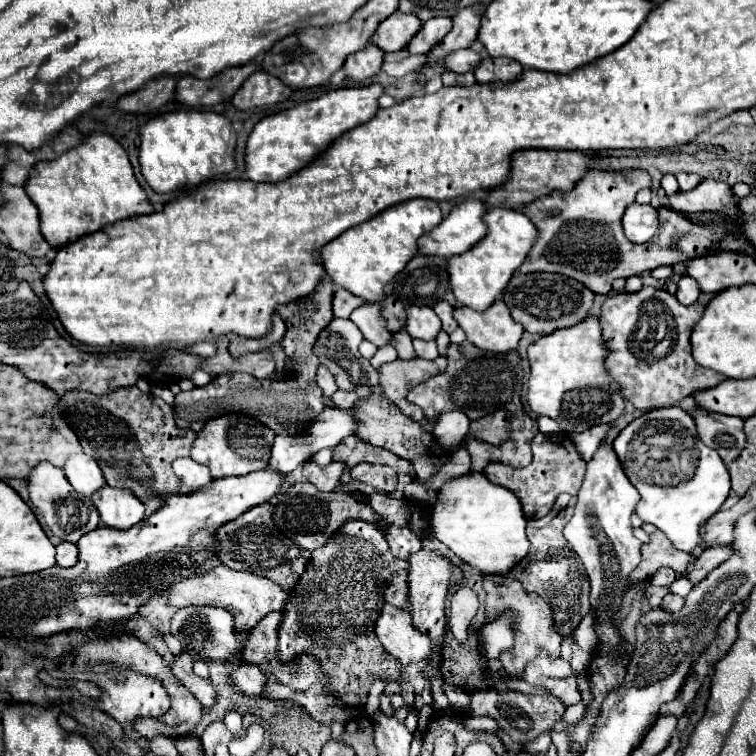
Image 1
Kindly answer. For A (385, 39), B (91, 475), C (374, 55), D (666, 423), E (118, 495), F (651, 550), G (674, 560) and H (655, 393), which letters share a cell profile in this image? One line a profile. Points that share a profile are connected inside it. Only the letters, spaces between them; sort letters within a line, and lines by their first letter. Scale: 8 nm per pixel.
A
B
C
D
E
F G
H

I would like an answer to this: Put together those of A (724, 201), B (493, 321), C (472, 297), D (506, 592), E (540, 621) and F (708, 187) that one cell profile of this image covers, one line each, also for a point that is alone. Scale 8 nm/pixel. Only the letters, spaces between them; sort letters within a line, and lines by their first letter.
A F
B
C
D E

